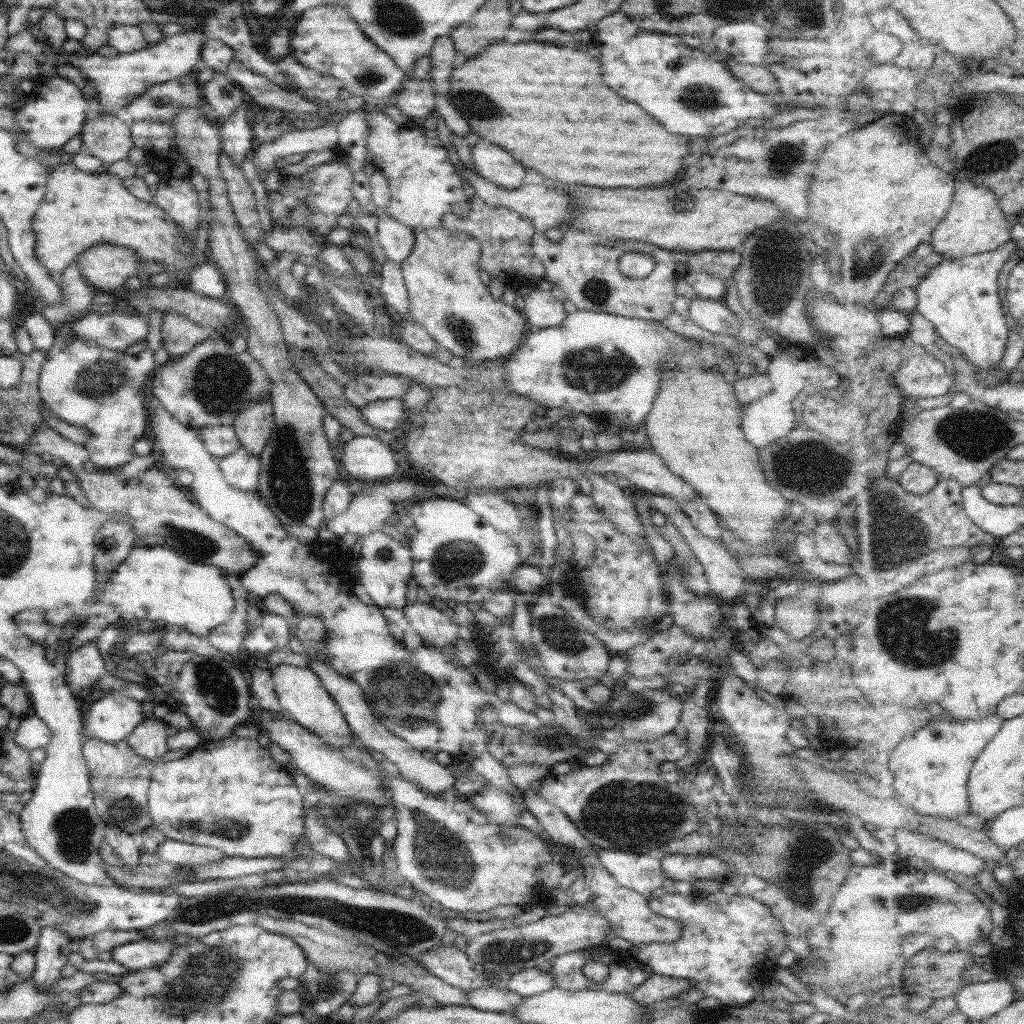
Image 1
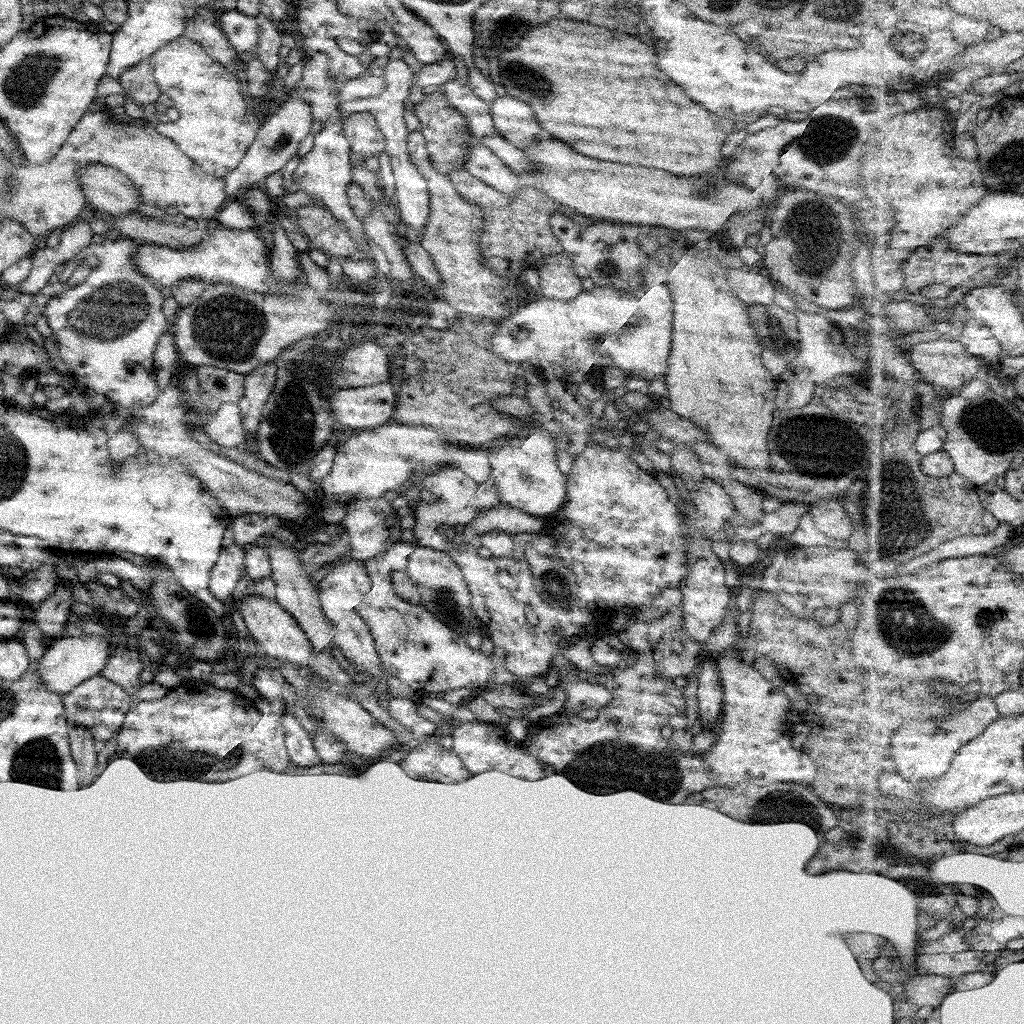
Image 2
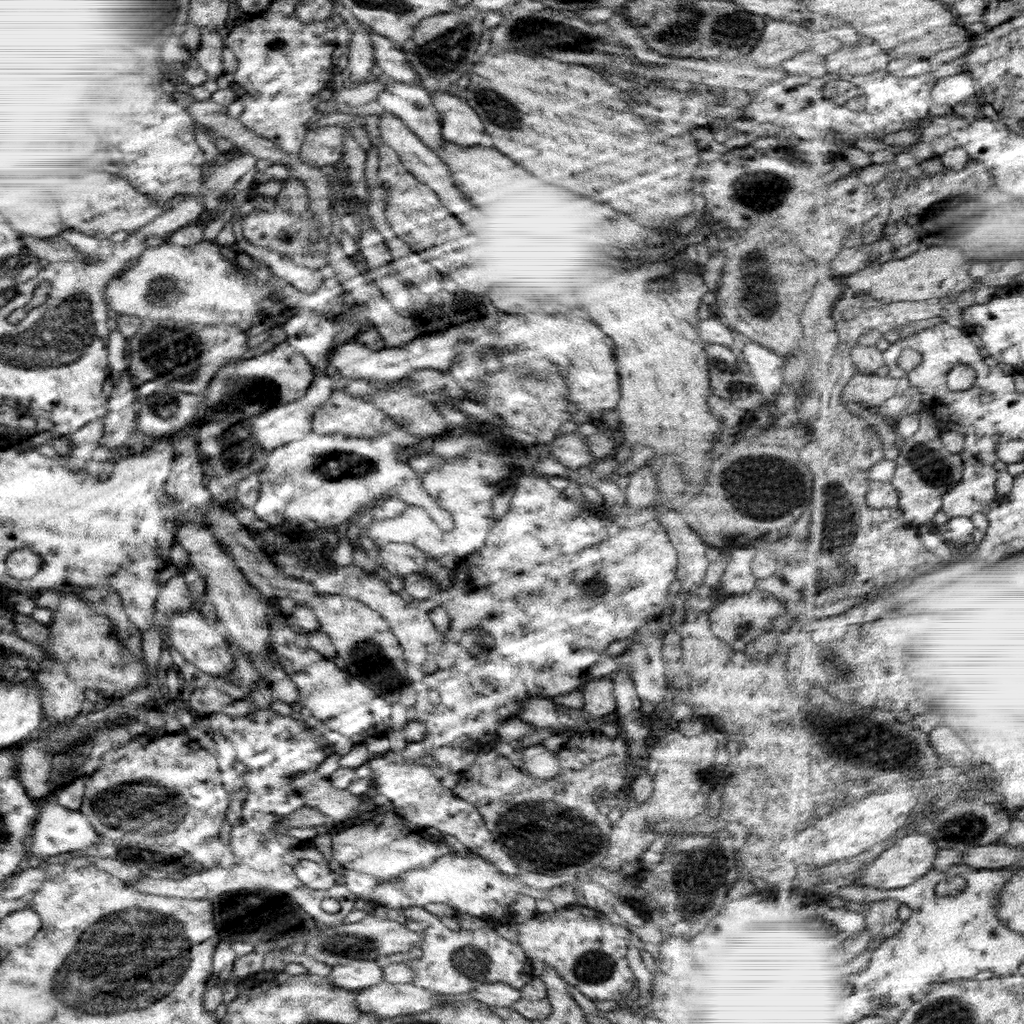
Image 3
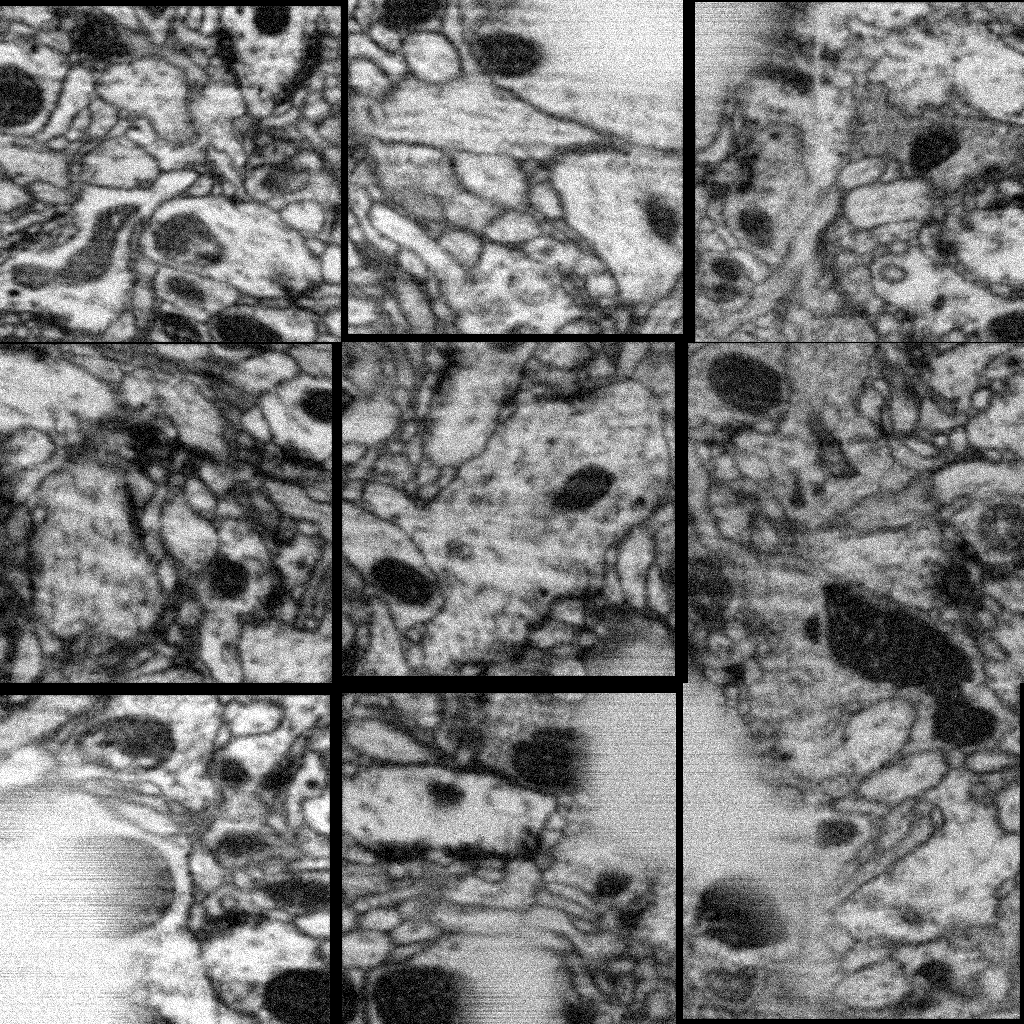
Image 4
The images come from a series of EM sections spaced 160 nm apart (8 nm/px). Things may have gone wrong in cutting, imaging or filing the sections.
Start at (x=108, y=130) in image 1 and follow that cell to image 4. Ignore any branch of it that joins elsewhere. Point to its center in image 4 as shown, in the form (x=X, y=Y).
(x=103, y=116)

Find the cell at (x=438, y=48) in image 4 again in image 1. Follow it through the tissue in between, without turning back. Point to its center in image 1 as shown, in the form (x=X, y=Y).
(x=491, y=162)

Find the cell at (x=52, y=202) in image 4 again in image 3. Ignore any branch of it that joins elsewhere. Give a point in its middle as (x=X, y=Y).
(x=54, y=250)

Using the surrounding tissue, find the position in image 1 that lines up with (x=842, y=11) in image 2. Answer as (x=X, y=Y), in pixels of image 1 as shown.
(x=803, y=16)

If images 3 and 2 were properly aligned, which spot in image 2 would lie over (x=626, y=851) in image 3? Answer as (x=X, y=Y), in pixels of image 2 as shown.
(x=703, y=793)

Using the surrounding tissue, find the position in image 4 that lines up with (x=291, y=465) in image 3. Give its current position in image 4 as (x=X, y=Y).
(x=300, y=402)

